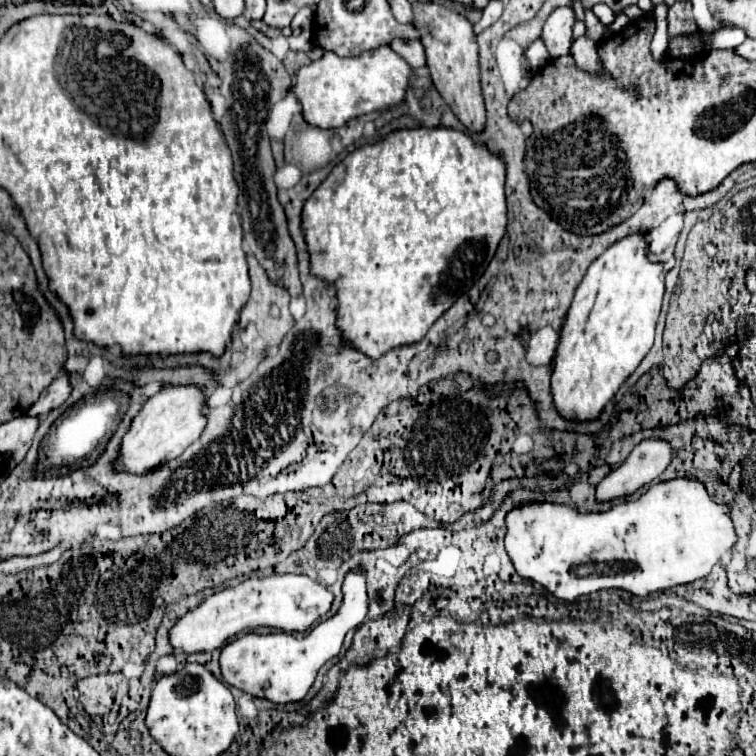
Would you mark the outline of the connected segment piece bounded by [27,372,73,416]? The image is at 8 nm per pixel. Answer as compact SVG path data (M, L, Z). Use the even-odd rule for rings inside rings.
M63 372L57 380L53 380L51 386L47 386L41 394L41 398L27 410L27 414L33 414L33 416L43 416L47 412L51 412L53 408L59 408L69 396L71 396L71 380L69 380L69 374Z

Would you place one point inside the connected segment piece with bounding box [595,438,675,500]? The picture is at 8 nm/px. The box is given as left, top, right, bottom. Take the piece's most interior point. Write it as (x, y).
(648, 459)

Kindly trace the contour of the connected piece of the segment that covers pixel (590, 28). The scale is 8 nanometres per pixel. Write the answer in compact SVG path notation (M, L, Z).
M585 10L585 24L587 24L587 36L593 38L595 42L599 42L605 36L605 26L601 24L601 20L593 14L593 10Z

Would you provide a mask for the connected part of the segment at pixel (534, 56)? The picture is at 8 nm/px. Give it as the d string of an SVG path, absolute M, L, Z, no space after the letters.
M537 38L537 40L525 50L525 56L527 56L527 60L531 62L531 68L533 68L533 70L541 70L541 68L551 60L551 56L549 56L549 52L547 52L547 46L545 46L545 42L543 42L541 38Z

